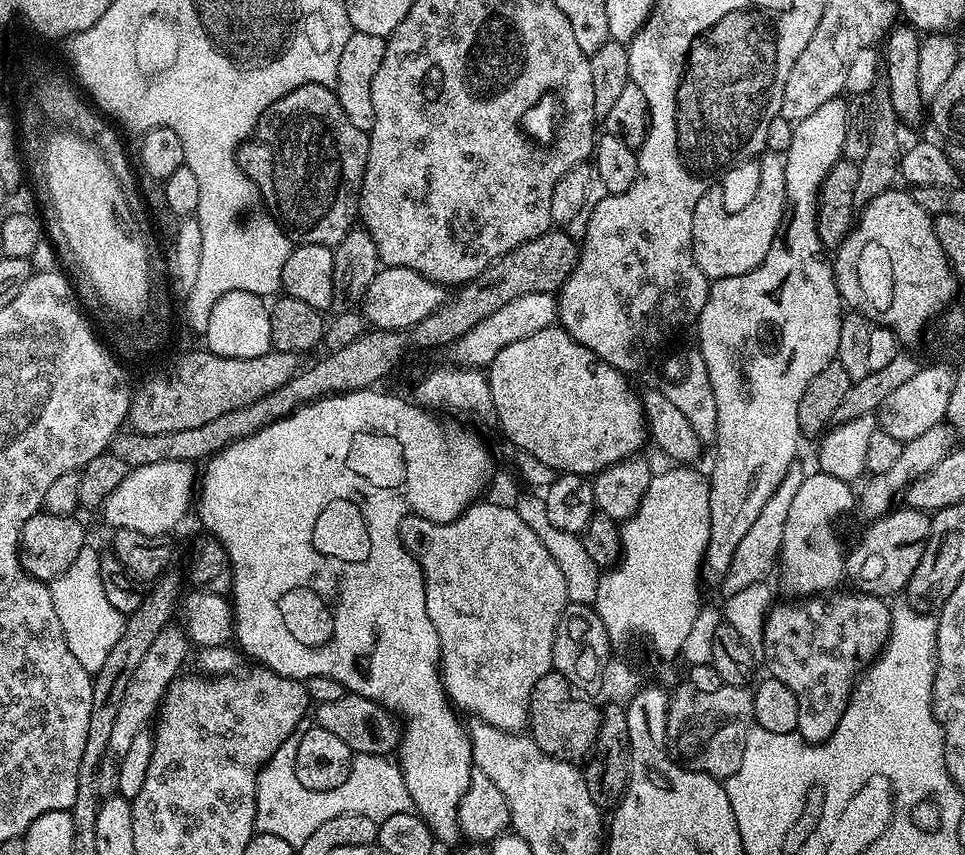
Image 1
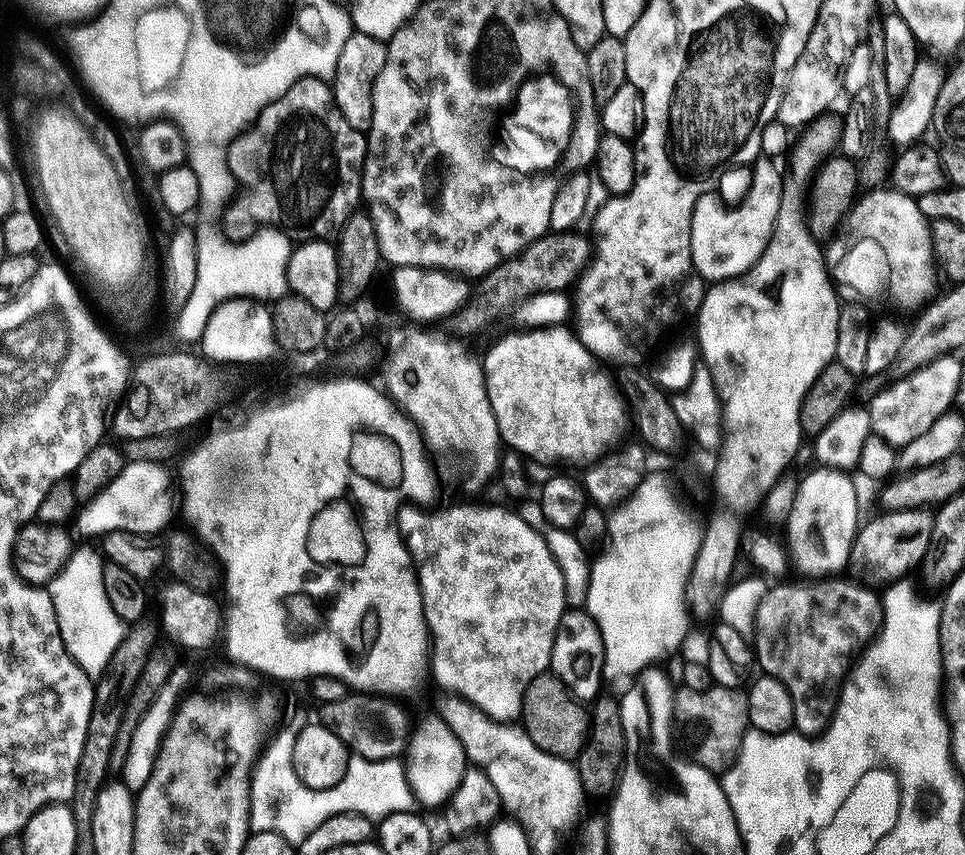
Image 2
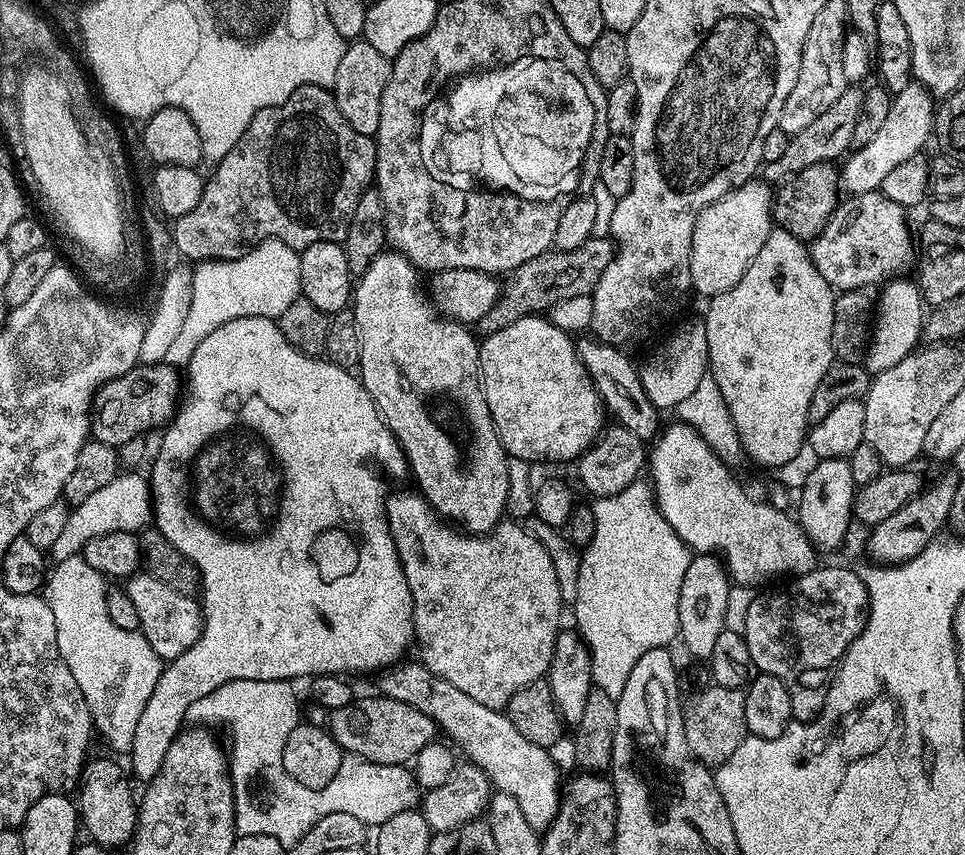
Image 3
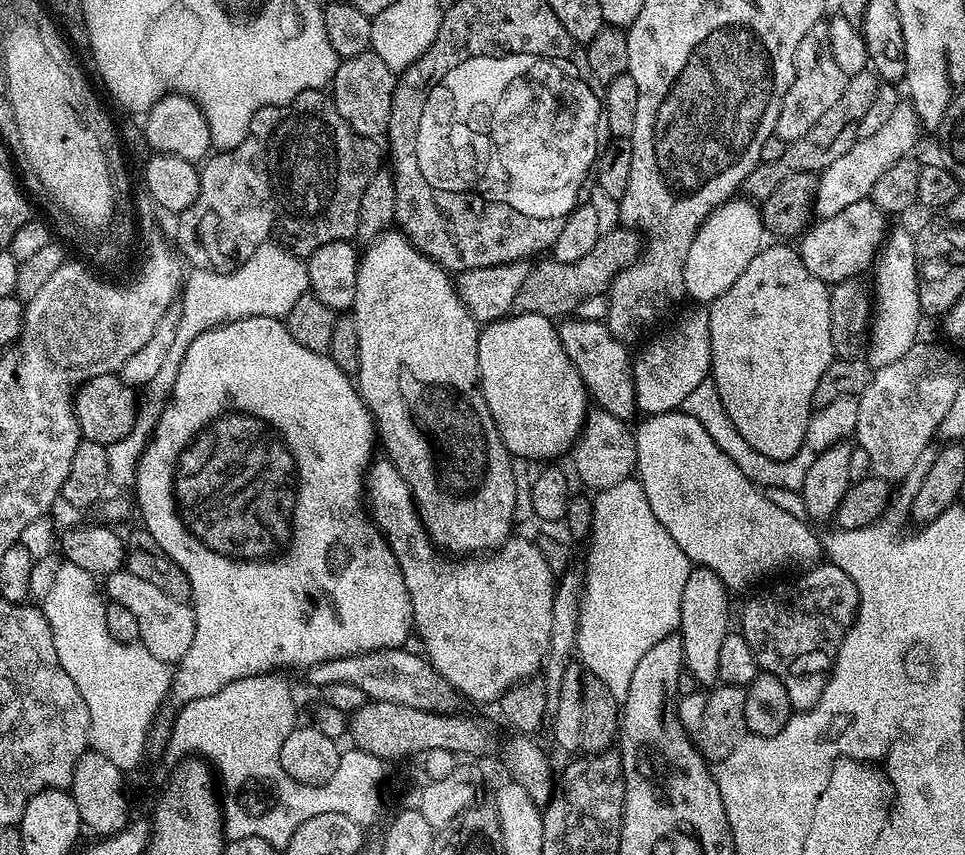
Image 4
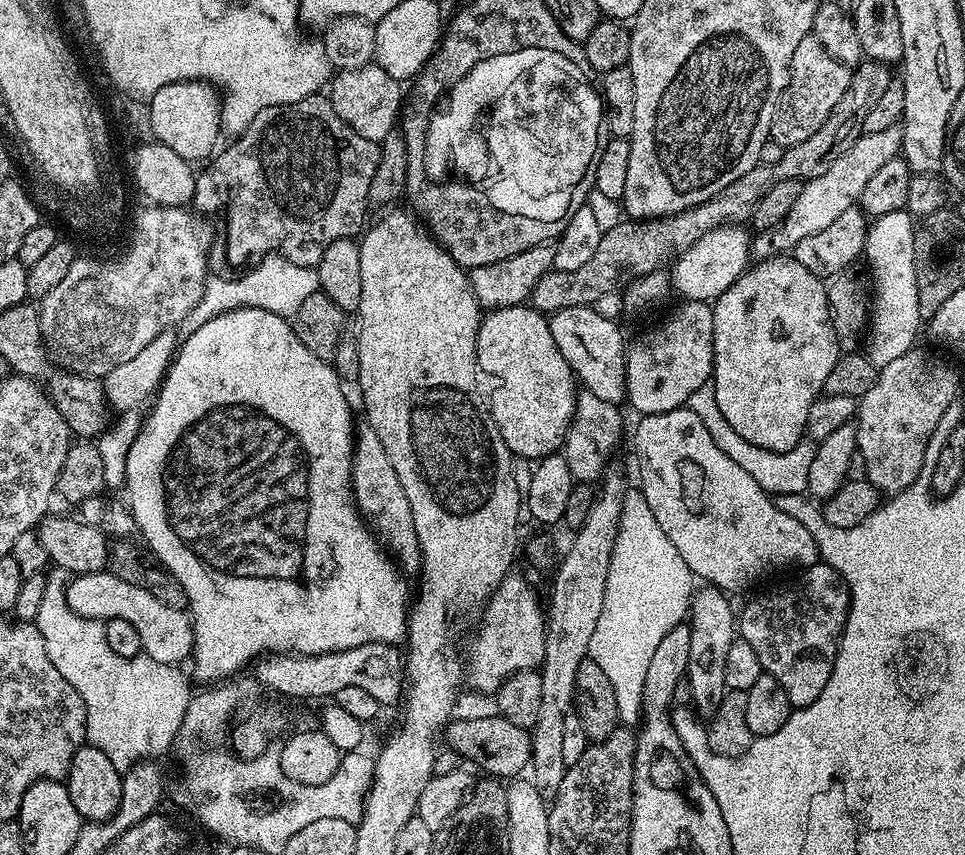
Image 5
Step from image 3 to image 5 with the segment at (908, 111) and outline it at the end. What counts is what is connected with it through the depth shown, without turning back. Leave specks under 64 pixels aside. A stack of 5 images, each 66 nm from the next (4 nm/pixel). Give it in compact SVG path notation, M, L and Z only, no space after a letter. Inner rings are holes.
M899 127L881 130L878 134L869 132L861 134L854 142L854 146L850 146L850 150L846 150L846 154L842 154L842 158L838 158L834 166L826 170L826 174L818 174L818 178L807 181L801 187L796 201L790 206L790 214L786 214L784 221L771 235L760 234L751 241L751 255L756 258L768 258L777 250L795 249L796 244L802 242L802 238L810 238L810 234L826 230L830 222L835 222L841 214L846 214L846 210L859 201L862 189L866 187L866 182L870 182L871 176L881 166L886 166L890 158L901 155L901 152L902 132Z

